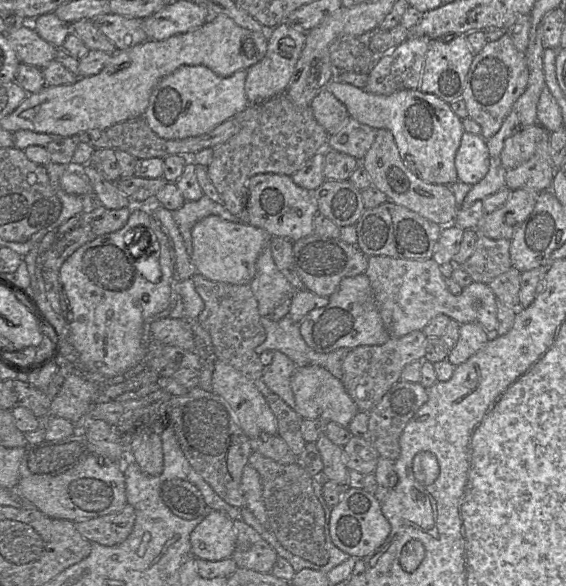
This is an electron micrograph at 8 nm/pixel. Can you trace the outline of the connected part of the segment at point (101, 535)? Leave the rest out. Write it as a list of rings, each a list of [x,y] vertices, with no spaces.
[[[127,503],[117,512],[76,522],[75,527],[82,537],[89,542],[104,546],[115,546],[129,536],[134,522],[134,509]]]

